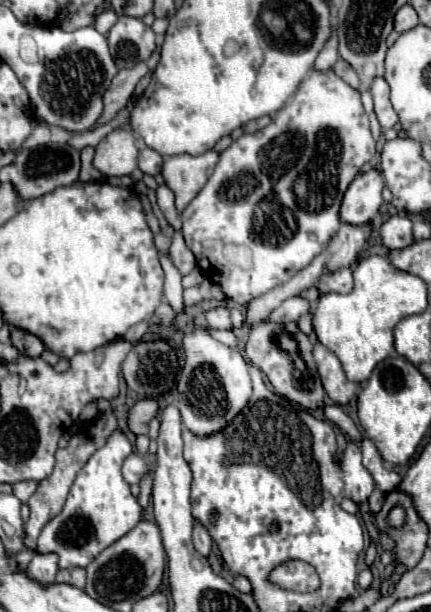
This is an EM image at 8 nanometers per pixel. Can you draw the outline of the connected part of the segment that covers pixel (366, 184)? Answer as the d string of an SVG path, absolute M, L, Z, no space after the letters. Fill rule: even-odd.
M378 169L360 173L350 183L344 195L340 219L352 225L362 225L362 223L372 221L382 205L382 189L384 189L384 181Z

